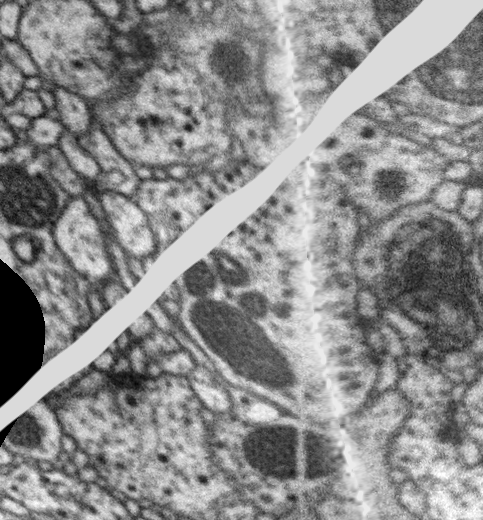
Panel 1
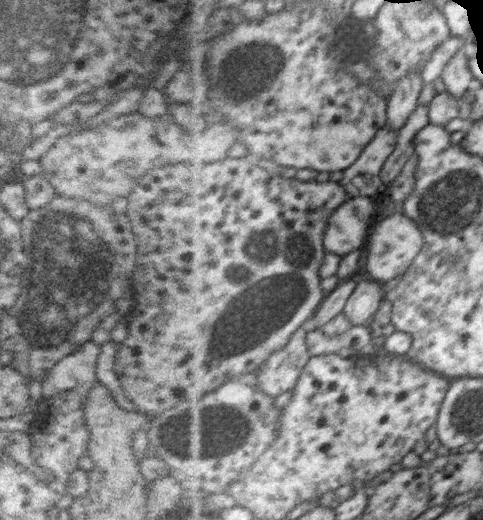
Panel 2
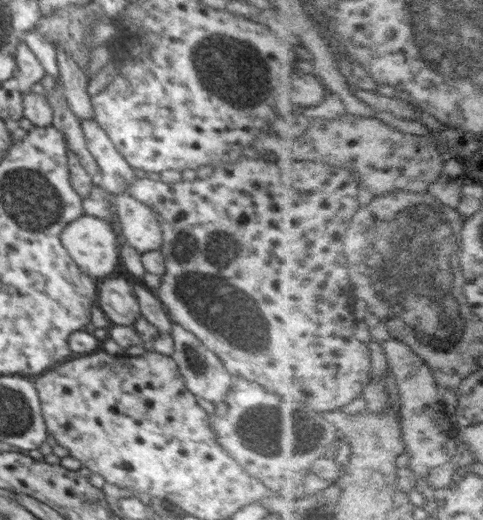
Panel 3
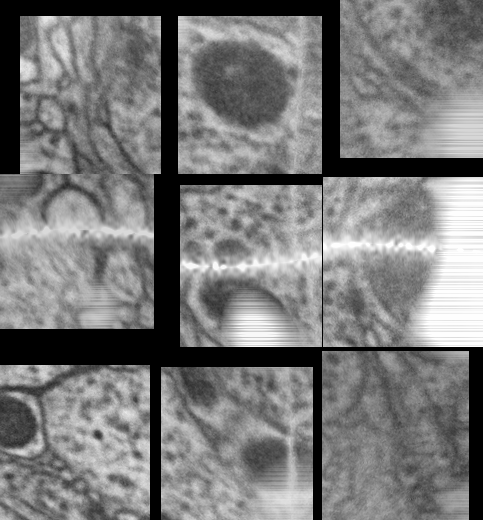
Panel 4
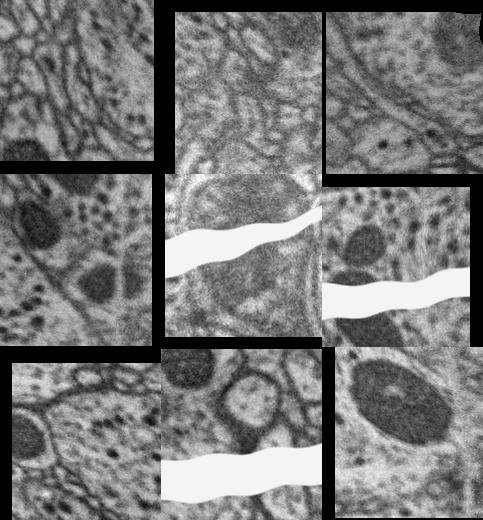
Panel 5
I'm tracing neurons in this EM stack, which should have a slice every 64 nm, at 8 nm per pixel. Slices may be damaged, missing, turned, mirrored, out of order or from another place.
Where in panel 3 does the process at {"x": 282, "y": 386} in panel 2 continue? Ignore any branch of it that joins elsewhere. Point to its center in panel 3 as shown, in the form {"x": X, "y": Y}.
{"x": 203, "y": 372}

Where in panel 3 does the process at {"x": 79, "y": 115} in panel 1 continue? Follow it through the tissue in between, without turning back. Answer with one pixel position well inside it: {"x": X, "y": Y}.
{"x": 73, "y": 81}

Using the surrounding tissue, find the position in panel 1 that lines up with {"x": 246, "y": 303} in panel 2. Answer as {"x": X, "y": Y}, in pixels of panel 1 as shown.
{"x": 248, "y": 330}

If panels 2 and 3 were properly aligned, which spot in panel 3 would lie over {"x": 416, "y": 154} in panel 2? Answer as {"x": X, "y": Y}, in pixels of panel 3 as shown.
{"x": 66, "y": 154}

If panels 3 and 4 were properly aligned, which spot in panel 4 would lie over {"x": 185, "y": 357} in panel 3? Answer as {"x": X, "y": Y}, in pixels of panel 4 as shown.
{"x": 183, "y": 375}

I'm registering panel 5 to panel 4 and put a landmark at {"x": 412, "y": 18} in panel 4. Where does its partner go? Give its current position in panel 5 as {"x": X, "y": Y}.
{"x": 409, "y": 54}

